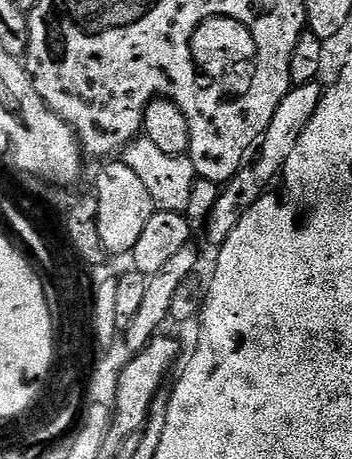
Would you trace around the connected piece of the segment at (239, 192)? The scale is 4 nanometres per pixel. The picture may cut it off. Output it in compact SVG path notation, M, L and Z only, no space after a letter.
M319 82L296 84L291 91L285 94L281 106L277 106L277 114L273 114L273 122L269 122L269 130L265 130L263 139L259 141L253 155L239 169L235 177L222 185L210 219L205 224L207 236L215 243L215 246L221 246L226 242L229 234L233 234L233 230L237 230L237 222L241 222L241 218L245 218L247 211L262 196L267 195L272 185L280 179L285 162L289 162L289 154L293 154L293 149L297 147L297 138L301 138L305 126L309 126L309 122L321 102L325 91L324 85L321 85L322 83Z

